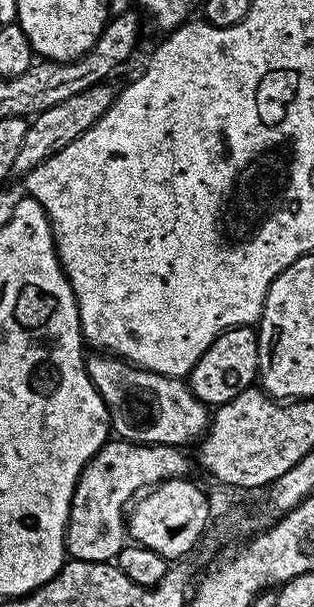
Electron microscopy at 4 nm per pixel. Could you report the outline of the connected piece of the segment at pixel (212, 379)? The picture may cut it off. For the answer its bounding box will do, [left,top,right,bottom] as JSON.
[188,324,258,407]

